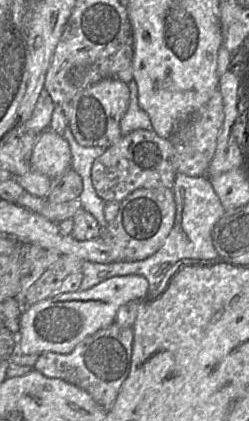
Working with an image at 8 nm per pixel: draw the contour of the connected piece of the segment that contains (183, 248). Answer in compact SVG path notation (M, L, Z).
M177 173L173 185L176 214L174 225L162 246L146 259L134 262L101 264L84 261L83 279L79 290L84 291L115 276L140 275L149 282L149 293L155 291L167 271L181 259L215 260L219 257L213 242L212 229L226 213L207 176L192 177Z

